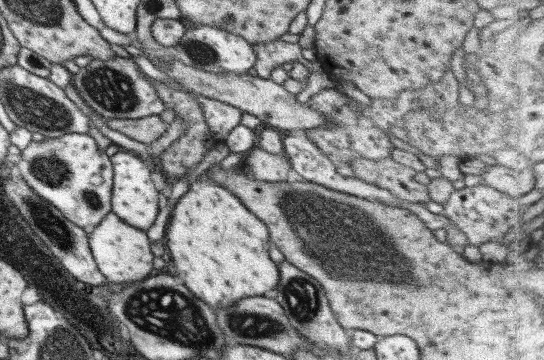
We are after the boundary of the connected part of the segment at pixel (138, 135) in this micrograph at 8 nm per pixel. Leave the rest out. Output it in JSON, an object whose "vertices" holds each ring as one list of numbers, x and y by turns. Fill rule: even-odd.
{"vertices":[[160,114,140,119,105,119,104,121,113,131,119,131,134,141,146,144,158,139,168,126]]}

